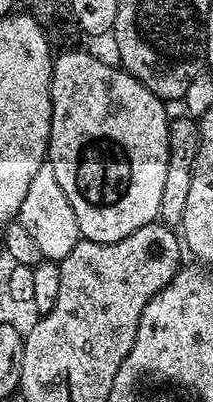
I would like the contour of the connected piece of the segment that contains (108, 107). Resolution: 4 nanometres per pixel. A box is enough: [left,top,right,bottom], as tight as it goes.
[47,50,171,244]

